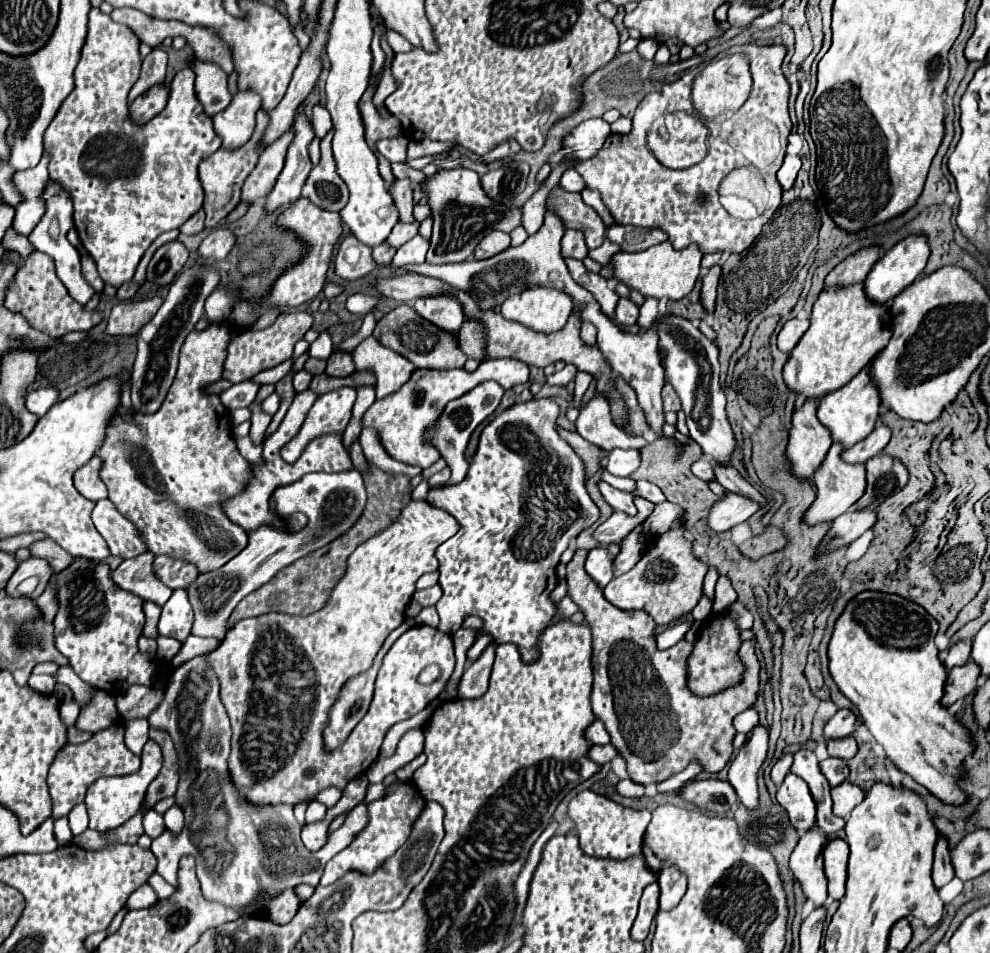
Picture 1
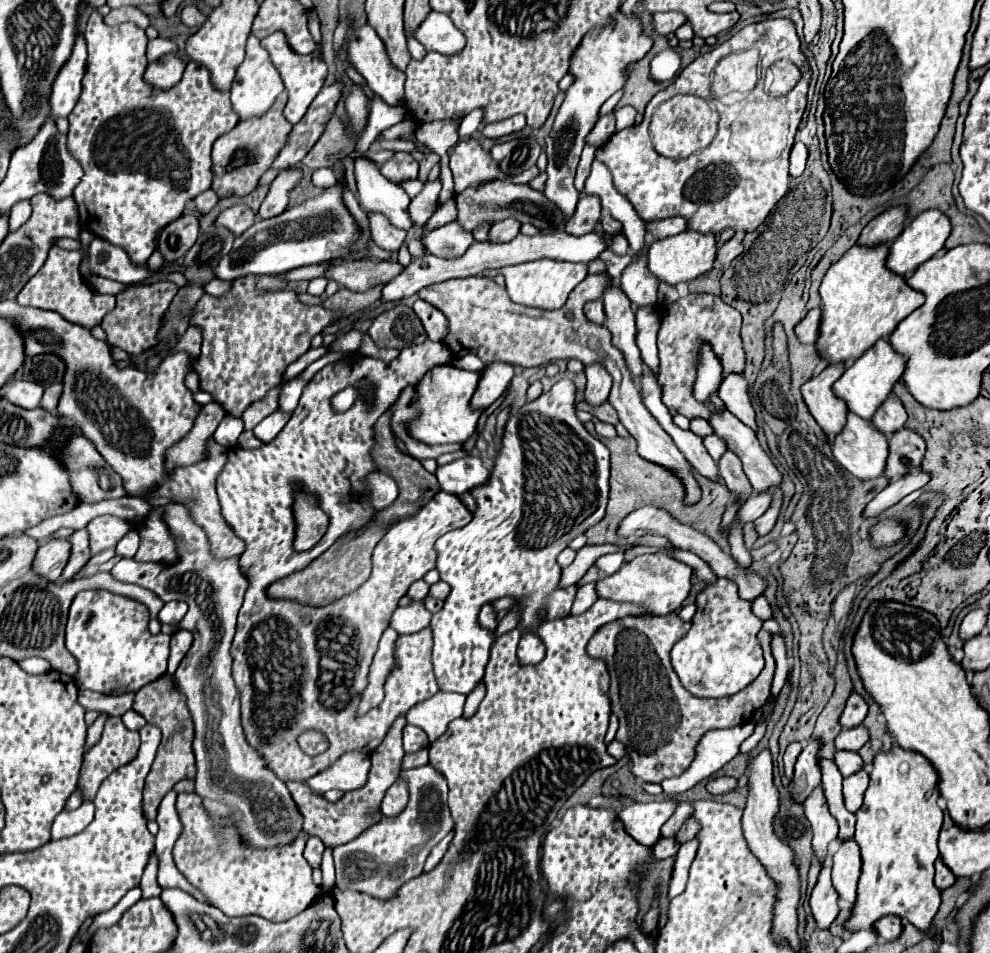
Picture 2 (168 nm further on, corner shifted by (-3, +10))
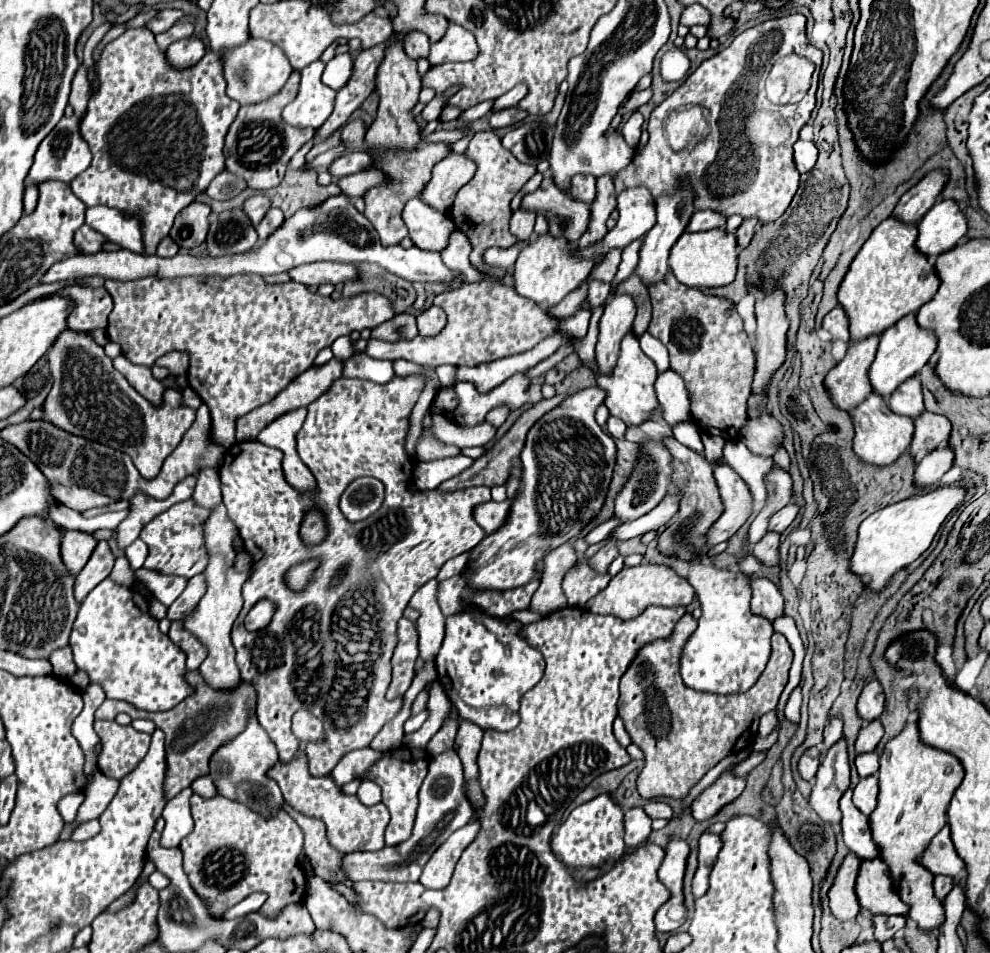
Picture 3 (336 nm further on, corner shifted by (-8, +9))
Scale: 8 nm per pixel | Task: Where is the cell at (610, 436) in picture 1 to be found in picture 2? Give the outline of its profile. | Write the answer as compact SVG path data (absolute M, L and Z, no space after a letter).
M594 364L594 366L586 366L586 390L584 390L584 400L588 406L598 408L608 400L608 392L612 388L612 378L608 376L608 372L604 372L602 366Z

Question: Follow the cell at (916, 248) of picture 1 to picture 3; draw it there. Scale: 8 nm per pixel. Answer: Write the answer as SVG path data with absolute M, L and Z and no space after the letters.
M951 199L935 203L919 223L917 249L927 257L937 257L953 249L967 233L967 217Z

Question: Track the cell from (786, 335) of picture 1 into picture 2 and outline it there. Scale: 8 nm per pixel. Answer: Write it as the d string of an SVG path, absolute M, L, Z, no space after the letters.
M820 308L808 310L804 320L800 320L800 324L796 324L798 340L804 344L814 344L816 336L818 336L818 324L820 324Z

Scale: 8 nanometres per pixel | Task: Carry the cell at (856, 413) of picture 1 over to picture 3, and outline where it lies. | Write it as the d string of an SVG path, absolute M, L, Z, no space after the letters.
M903 317L901 321L897 321L897 325L885 329L881 335L877 357L869 369L873 391L881 395L891 395L903 381L913 377L931 359L935 349L937 349L937 337L933 337L929 329L921 329L915 317Z

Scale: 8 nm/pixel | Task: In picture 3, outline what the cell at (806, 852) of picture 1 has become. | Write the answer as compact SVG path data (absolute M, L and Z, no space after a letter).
M841 737L823 757L821 767L815 777L815 787L809 799L809 805L817 811L817 815L829 823L841 819L839 799L845 789L851 785L849 777L849 757L847 757L847 741Z

